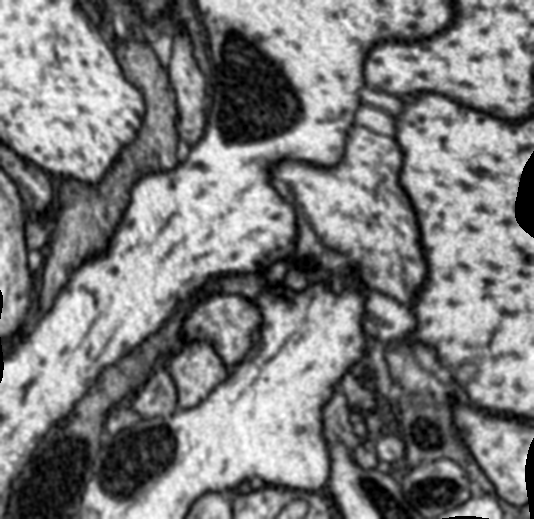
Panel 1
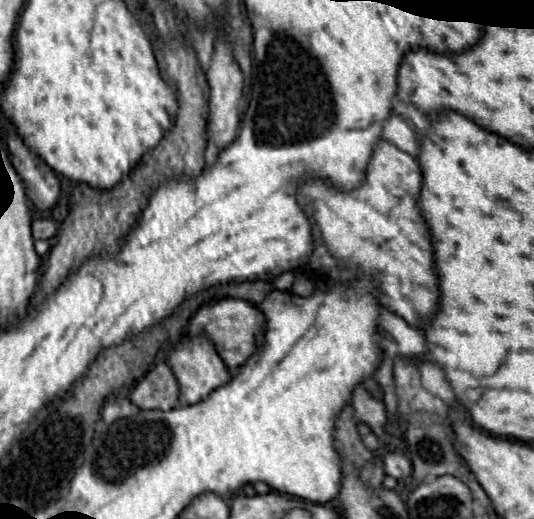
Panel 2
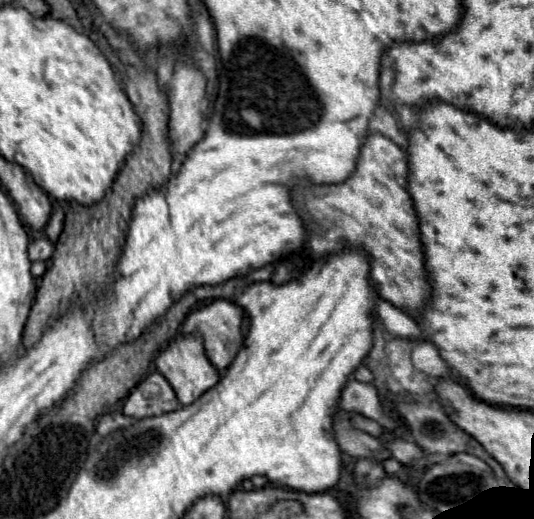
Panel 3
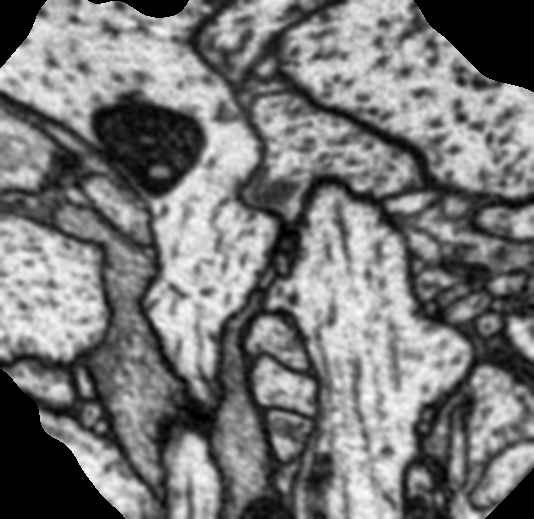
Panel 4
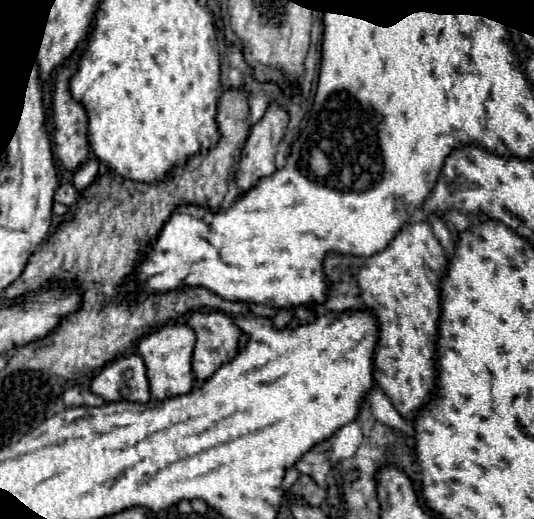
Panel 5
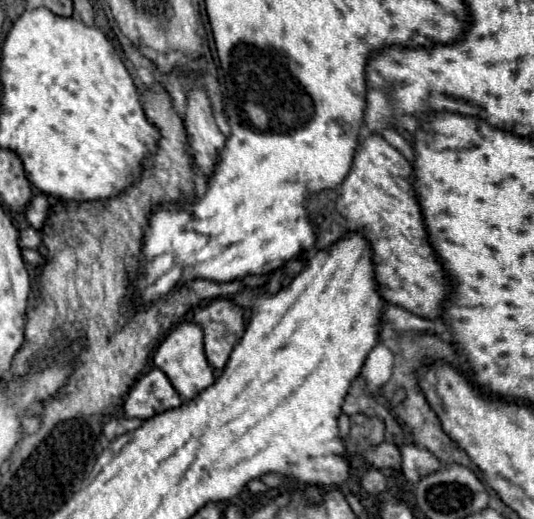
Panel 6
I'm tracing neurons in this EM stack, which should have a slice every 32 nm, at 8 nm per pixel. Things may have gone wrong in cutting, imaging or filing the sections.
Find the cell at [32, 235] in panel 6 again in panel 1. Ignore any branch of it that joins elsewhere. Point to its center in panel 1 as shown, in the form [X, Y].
[37, 235]

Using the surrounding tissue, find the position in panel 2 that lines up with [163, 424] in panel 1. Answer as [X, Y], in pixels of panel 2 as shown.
[161, 418]

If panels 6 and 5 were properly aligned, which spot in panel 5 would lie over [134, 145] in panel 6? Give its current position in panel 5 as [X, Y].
[191, 142]

